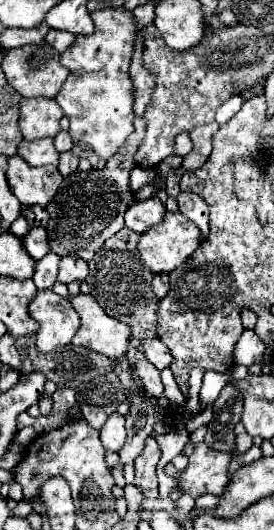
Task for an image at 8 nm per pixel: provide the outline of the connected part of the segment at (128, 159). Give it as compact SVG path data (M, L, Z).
M135 117L135 131L129 135L125 147L113 155L103 169L91 169L87 173L77 171L63 181L61 193L57 193L53 205L49 205L49 247L53 253L65 257L93 259L95 251L123 227L123 213L133 203L129 191L129 173L133 169L133 155L137 153L145 137L145 117Z

